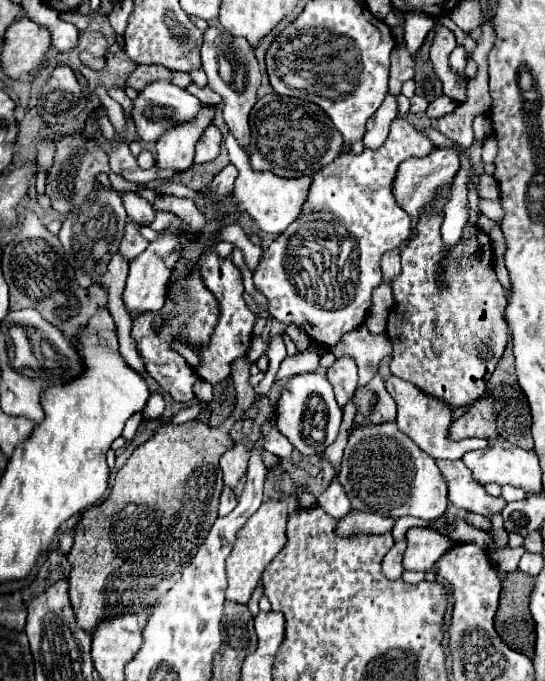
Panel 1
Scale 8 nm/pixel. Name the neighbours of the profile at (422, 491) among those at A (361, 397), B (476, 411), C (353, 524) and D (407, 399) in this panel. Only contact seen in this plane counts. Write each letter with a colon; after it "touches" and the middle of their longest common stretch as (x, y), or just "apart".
A: touches (373, 424)
B: apart
C: touches (374, 513)
D: touches (413, 441)

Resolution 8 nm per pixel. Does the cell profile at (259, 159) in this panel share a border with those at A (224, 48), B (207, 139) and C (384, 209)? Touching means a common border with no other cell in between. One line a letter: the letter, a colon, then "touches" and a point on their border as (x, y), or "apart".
A: touches (249, 127)
B: apart
C: touches (327, 163)

